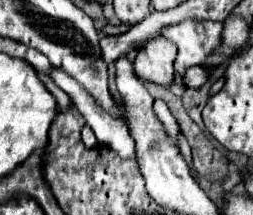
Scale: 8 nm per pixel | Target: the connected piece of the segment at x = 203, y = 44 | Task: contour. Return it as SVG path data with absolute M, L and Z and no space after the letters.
M182 20L172 26L164 26L160 36L168 38L176 44L178 54L174 58L174 70L184 74L186 68L204 62L206 56L220 44L220 22L198 22L198 20Z

